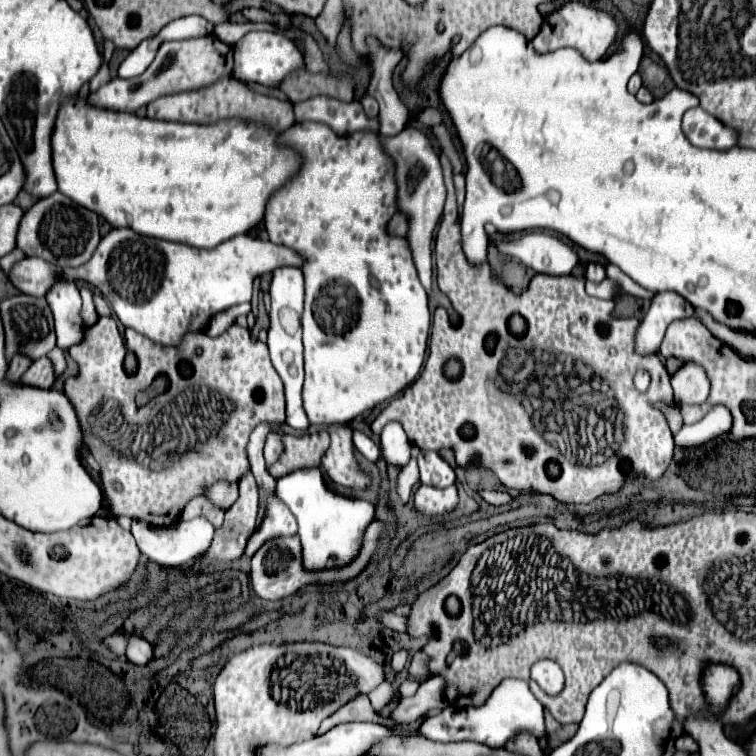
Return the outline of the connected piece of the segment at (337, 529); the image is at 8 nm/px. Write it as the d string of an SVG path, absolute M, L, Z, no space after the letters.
M320 467L298 469L278 479L276 495L288 505L298 521L298 535L302 541L304 563L312 569L338 567L354 559L358 553L362 533L374 519L374 505L364 499L352 499L334 493L326 487Z

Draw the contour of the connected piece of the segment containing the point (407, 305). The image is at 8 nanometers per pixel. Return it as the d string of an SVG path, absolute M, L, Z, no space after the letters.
M302 121L292 125L288 131L280 133L278 143L282 147L292 147L300 155L300 171L284 183L272 197L268 199L266 213L264 213L264 227L270 235L272 243L292 247L304 255L304 279L306 279L306 301L304 301L304 315L302 315L302 327L304 327L304 369L306 369L306 381L304 381L304 411L310 421L310 425L330 425L330 423L348 423L350 419L358 417L364 411L374 409L378 403L396 397L402 389L406 389L420 373L426 353L426 343L430 335L430 309L426 291L418 279L416 267L412 263L412 253L408 251L408 243L404 237L392 237L386 233L388 219L396 213L396 183L394 183L394 163L388 161L386 153L380 147L380 141L376 133L370 131L358 131L352 135L336 135L328 125L316 123L316 121Z

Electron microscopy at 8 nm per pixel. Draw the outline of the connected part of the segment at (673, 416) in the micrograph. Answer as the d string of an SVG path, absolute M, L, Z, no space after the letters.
M662 401L662 403L658 405L658 409L664 411L664 417L666 417L666 421L668 421L668 427L670 427L670 431L676 435L676 433L682 429L682 425L684 425L680 405L676 405L676 403L664 403L664 401Z

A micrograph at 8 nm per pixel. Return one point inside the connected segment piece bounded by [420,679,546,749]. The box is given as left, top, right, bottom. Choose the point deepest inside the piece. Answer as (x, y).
(511, 708)

